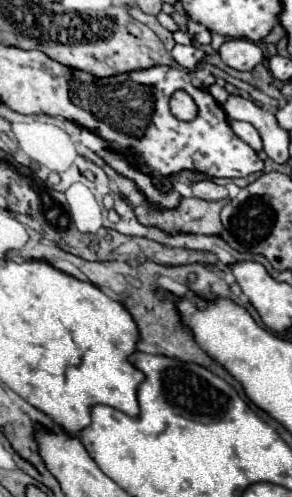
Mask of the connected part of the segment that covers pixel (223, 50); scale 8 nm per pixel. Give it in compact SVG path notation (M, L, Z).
M234 38L224 42L218 52L220 52L220 58L230 68L236 68L236 70L252 70L256 64L264 60L262 50L254 42L244 38Z

